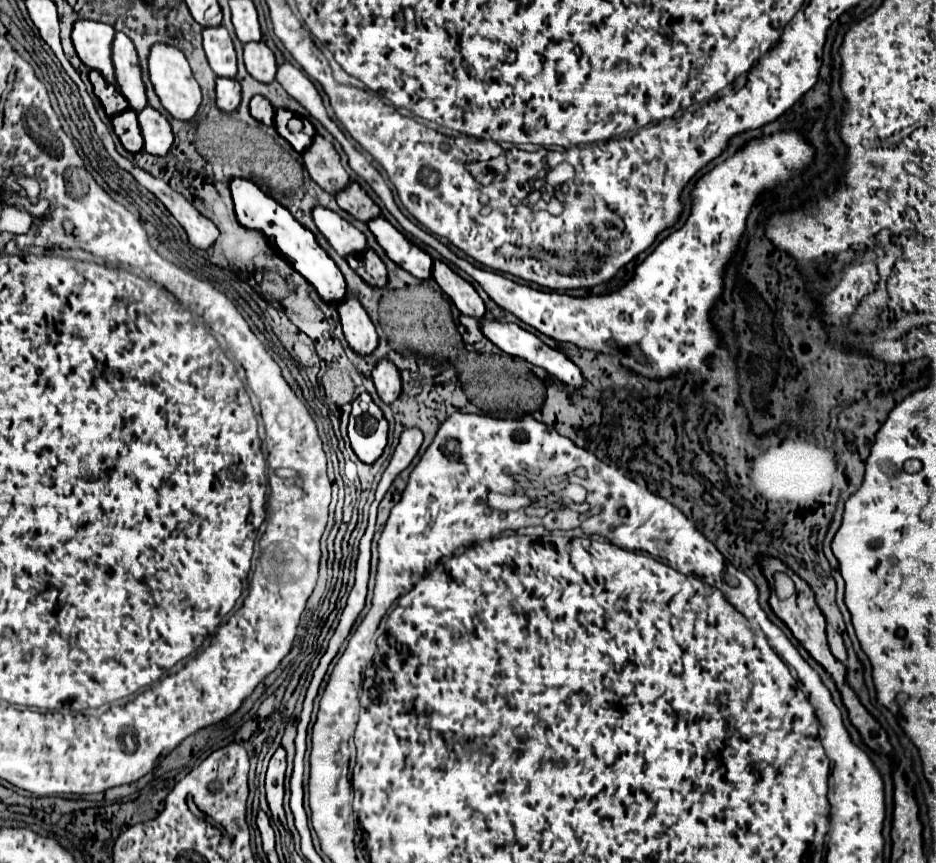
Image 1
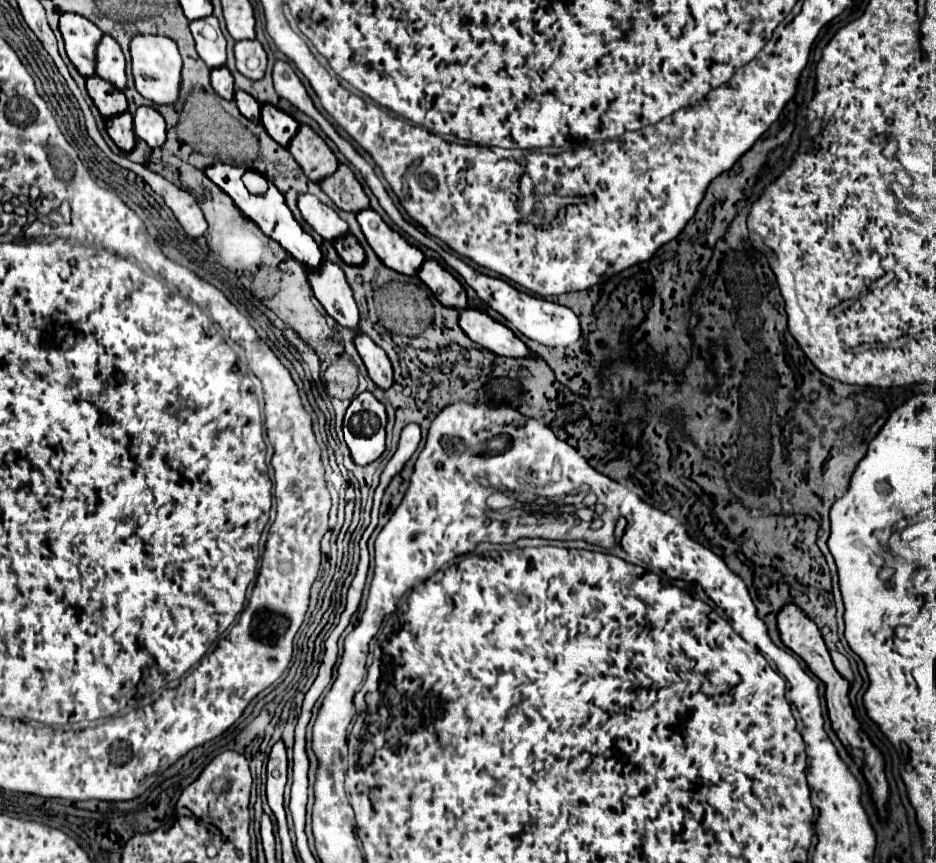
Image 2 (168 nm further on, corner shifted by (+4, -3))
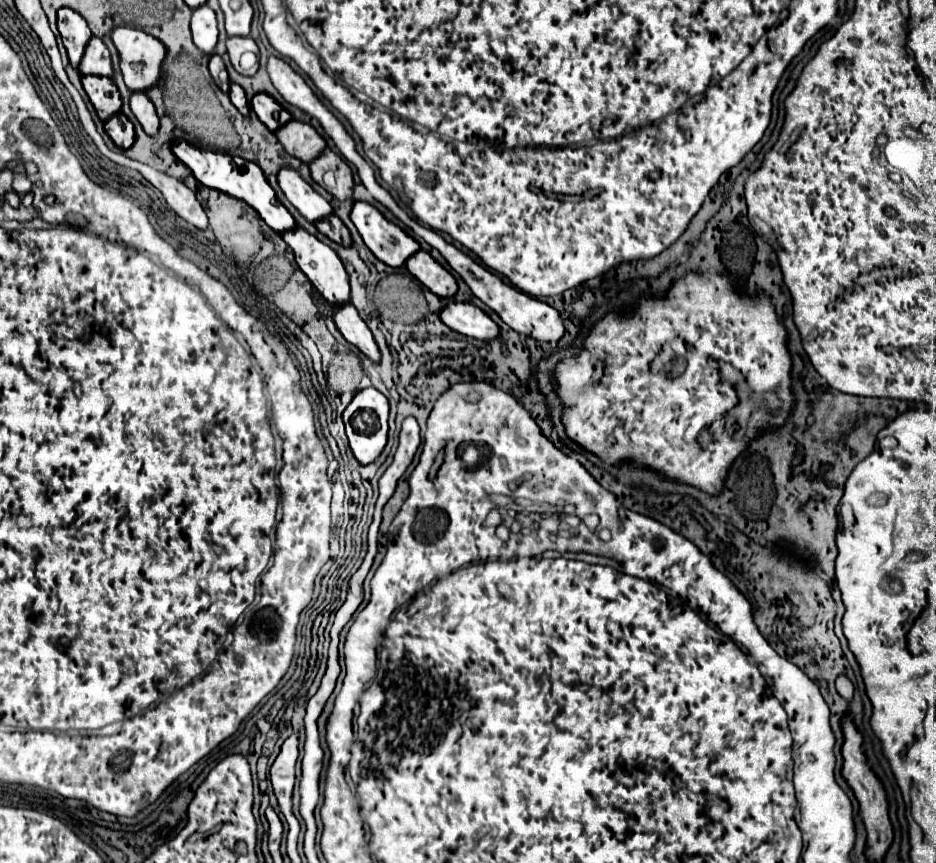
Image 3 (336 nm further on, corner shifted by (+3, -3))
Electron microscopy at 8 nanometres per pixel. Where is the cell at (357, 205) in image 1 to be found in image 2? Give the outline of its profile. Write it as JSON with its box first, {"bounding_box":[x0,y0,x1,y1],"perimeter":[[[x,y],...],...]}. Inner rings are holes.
{"bounding_box":[318,165,370,213],"perimeter":[[[338,165],[336,173],[330,177],[324,177],[322,181],[318,181],[318,185],[342,211],[358,213],[370,207],[362,185],[358,183],[358,179],[354,177],[348,165]]]}

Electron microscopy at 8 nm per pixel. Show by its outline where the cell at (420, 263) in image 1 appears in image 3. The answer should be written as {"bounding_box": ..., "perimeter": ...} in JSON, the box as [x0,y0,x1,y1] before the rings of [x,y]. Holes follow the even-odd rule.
{"bounding_box":[351,201,421,267],"perimeter":[[[365,201],[353,203],[351,221],[373,255],[389,267],[403,267],[411,253],[415,255],[421,249],[413,237],[409,237],[395,223],[387,221],[373,205]]]}

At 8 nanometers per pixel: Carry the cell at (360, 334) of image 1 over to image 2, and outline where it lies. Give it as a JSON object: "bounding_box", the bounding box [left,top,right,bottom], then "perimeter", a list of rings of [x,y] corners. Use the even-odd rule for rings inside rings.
{"bounding_box":[306,259,360,329],"perimeter":[[[324,259],[318,269],[306,269],[306,277],[326,313],[336,323],[356,329],[360,321],[358,307],[352,297],[352,289],[344,277],[344,271],[336,263]]]}

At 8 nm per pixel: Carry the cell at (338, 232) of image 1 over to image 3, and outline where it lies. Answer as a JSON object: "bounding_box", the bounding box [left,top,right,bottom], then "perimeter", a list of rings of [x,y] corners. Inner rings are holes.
{"bounding_box":[279,167,333,223],"perimeter":[[[283,167],[279,171],[279,187],[283,189],[289,203],[309,221],[317,223],[319,219],[327,219],[333,215],[333,207],[325,197],[321,197],[295,169]]]}

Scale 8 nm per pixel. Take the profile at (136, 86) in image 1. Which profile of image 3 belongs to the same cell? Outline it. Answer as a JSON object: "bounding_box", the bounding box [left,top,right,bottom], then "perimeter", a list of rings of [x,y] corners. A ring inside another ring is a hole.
{"bounding_box":[79,37,113,77],"perimeter":[[[93,37],[85,49],[85,55],[79,63],[81,75],[103,75],[103,77],[113,77],[113,63],[111,63],[111,53],[107,45],[99,39]]]}

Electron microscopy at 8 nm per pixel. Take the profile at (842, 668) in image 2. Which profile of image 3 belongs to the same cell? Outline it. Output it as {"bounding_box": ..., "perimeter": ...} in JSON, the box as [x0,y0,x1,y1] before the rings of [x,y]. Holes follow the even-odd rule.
{"bounding_box":[837,673,855,699],"perimeter":[[[841,673],[839,677],[837,677],[837,691],[845,697],[845,699],[851,699],[853,697],[853,693],[855,693],[855,685],[851,683],[851,679],[845,675],[845,673]]]}

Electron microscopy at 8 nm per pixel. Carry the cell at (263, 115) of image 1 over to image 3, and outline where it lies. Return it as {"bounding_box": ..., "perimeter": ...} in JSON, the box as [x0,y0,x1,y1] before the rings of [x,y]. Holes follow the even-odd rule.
{"bounding_box":[229,83,251,115],"perimeter":[[[231,83],[231,91],[229,91],[229,97],[231,97],[231,103],[239,109],[241,115],[251,115],[251,105],[249,105],[249,99],[243,91],[243,87]]]}

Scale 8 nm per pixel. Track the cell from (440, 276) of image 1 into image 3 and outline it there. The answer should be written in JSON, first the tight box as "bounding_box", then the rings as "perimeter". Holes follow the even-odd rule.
{"bounding_box":[405,251,457,299],"perimeter":[[[417,251],[415,255],[411,255],[405,267],[431,293],[443,299],[451,299],[457,293],[455,277],[445,267],[441,267],[427,251]]]}

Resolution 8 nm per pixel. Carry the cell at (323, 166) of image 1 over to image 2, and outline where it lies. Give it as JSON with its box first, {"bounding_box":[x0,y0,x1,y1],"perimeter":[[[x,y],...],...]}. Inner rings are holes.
{"bounding_box":[288,125,338,183],"perimeter":[[[308,125],[298,127],[298,133],[288,145],[288,151],[298,161],[306,177],[314,183],[326,175],[332,175],[338,169],[338,161],[326,141]]]}

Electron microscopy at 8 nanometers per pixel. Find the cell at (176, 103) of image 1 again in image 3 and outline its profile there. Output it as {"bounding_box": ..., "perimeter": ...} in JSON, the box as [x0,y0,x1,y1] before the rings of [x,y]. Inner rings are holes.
{"bounding_box":[111,27,167,93],"perimeter":[[[115,27],[111,39],[119,51],[125,85],[131,91],[147,93],[161,81],[167,47],[159,39],[129,27]]]}

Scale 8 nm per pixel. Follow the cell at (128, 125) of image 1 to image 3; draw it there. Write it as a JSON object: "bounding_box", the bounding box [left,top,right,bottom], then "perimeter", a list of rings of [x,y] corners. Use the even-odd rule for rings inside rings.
{"bounding_box":[105,113,135,149],"perimeter":[[[117,113],[115,117],[107,119],[107,121],[105,121],[105,131],[107,131],[107,135],[115,141],[115,145],[117,145],[119,149],[129,149],[129,147],[135,143],[133,123],[131,123],[123,113]]]}

